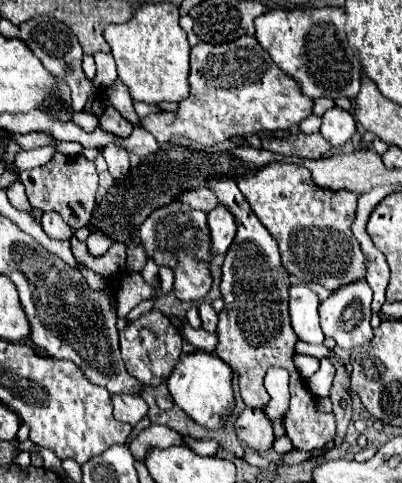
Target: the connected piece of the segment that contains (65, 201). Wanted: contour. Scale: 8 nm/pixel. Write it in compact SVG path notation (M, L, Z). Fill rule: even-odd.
M54 154L52 160L40 168L32 168L20 174L22 184L26 186L26 196L30 204L42 212L58 212L72 230L88 226L88 218L96 206L98 192L98 172L96 164L84 156L64 156Z

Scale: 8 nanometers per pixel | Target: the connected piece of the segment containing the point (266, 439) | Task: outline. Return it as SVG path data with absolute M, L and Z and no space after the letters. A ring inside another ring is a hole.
M246 408L236 420L238 438L256 452L266 452L274 446L274 430L272 422L264 414L264 410Z

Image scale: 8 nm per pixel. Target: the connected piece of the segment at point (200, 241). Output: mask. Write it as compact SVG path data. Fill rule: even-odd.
M168 204L154 210L140 226L142 246L158 266L166 264L174 268L174 290L180 300L200 300L210 290L212 278L208 270L210 254L210 230L206 226L206 212L192 210L186 204Z

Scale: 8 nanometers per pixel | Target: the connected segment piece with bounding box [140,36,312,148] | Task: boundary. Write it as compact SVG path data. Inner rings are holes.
M242 36L228 44L204 44L198 42L190 52L190 94L180 100L176 112L158 112L148 114L140 120L140 124L160 142L168 144L174 138L188 138L200 146L216 146L232 136L252 136L260 132L274 132L274 130L288 130L308 118L312 114L312 100L304 94L300 94L298 84L292 82L292 78L286 78L286 74L272 62L268 52L258 44L254 36Z

